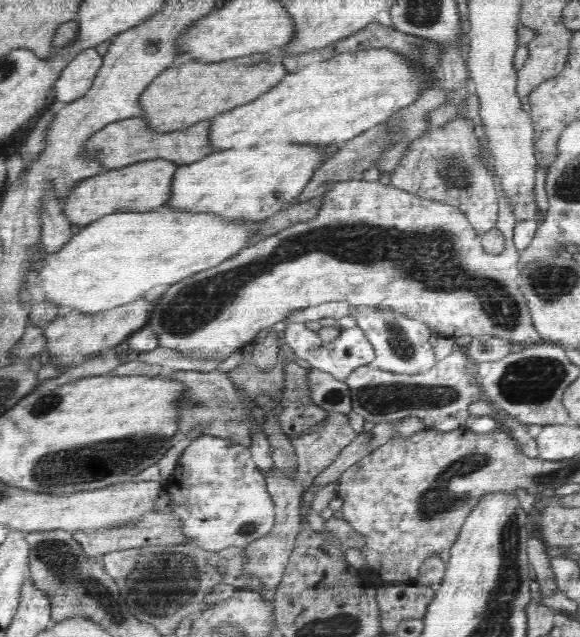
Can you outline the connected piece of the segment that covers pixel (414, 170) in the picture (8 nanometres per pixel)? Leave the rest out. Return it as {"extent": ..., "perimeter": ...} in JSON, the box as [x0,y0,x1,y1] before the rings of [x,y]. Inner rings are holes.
{"extent":[389,113,502,235],"perimeter":[[[466,113],[443,127],[433,127],[419,139],[411,141],[407,153],[399,159],[389,177],[390,183],[397,189],[459,208],[480,235],[496,227],[502,194],[499,184],[495,183],[487,169],[486,160],[480,156],[473,119]]]}

